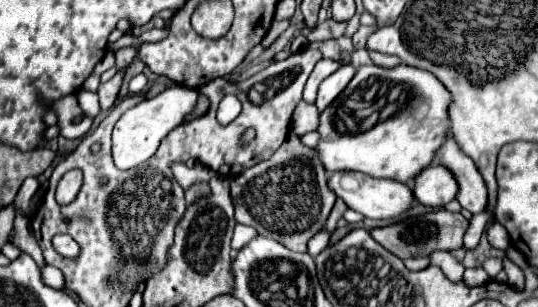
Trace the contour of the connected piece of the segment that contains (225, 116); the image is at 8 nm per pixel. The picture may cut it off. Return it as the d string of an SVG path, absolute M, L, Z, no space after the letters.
M226 95L220 102L216 118L223 126L237 118L242 110L242 104L234 95Z

